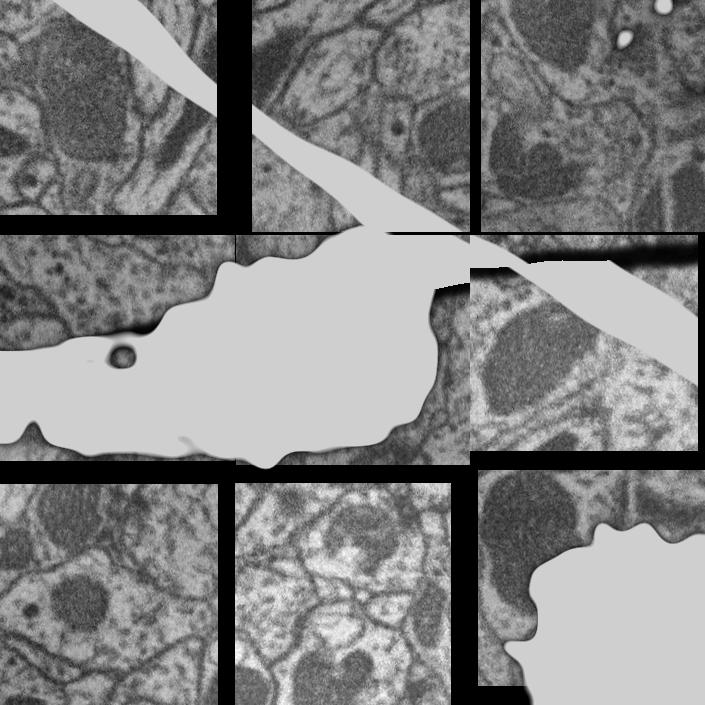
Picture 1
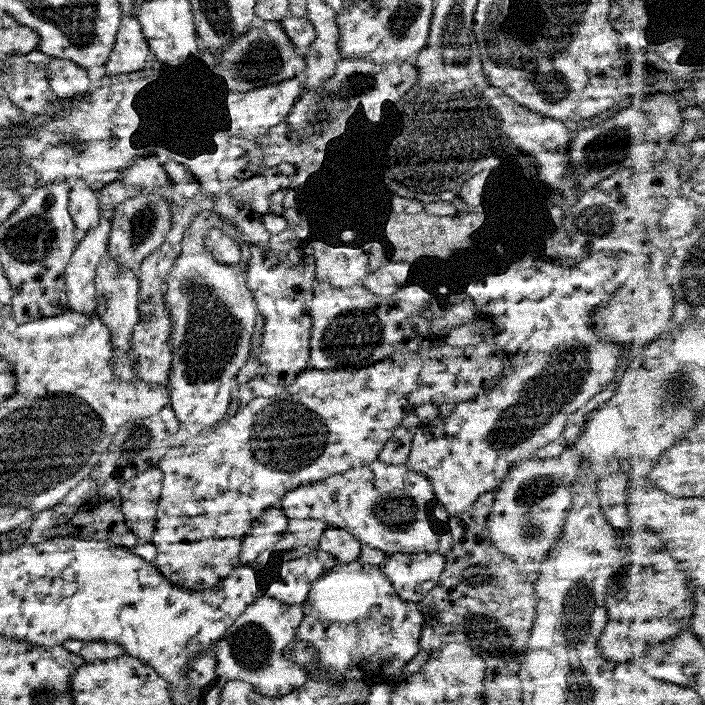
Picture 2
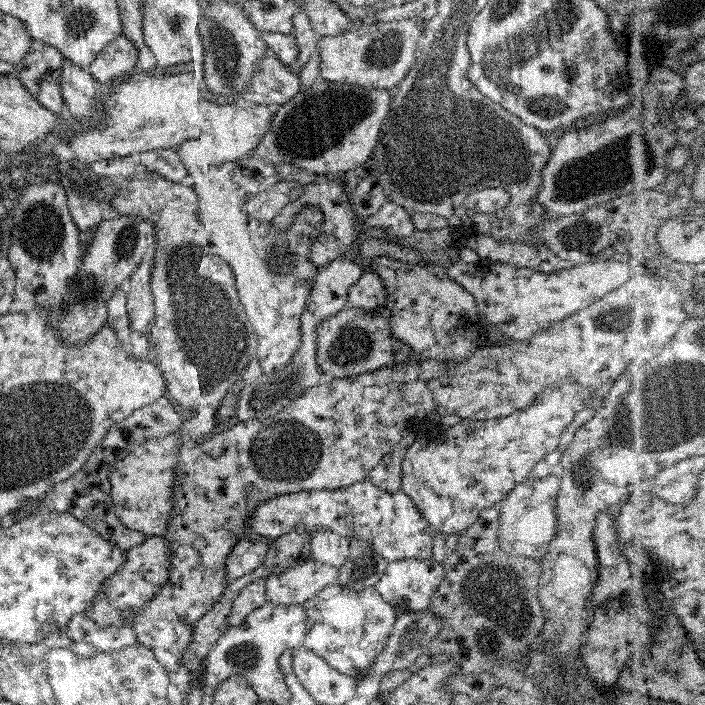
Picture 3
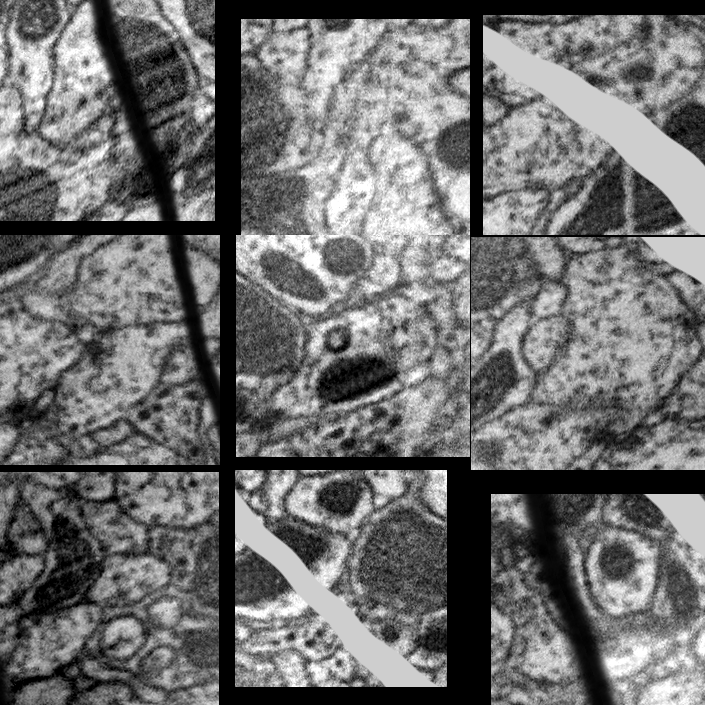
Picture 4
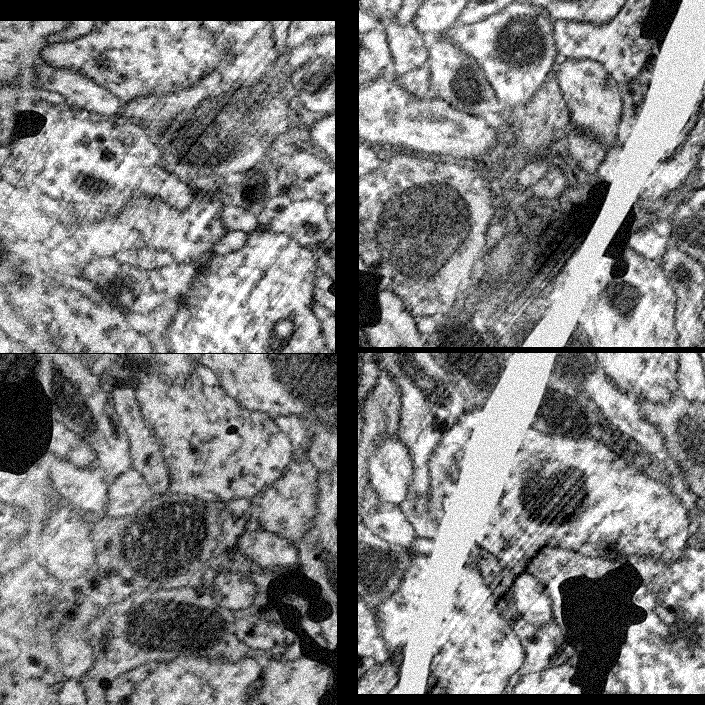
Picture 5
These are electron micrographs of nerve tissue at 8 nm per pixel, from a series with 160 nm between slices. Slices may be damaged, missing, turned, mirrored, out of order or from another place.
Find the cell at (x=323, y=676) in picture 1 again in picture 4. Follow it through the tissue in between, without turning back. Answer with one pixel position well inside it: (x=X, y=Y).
(x=49, y=642)

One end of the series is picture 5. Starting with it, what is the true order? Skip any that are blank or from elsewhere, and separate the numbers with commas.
5, 4, 3, 2, 1

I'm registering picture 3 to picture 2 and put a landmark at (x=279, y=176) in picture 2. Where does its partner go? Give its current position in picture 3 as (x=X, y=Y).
(x=279, y=191)

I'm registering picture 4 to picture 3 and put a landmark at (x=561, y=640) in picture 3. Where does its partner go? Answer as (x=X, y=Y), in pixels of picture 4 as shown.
(x=306, y=191)

